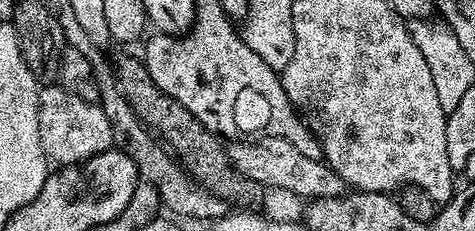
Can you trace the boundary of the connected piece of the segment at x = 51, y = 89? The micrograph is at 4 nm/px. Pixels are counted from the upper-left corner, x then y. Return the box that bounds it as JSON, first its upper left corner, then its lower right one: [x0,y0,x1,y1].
[38,85,113,165]

